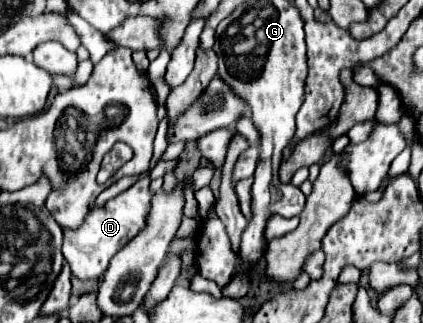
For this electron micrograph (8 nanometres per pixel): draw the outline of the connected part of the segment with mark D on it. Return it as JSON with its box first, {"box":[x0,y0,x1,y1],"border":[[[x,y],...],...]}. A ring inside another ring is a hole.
{"box":[63,178,151,280],"border":[[[139,178],[131,188],[121,192],[119,196],[107,200],[103,206],[95,206],[89,210],[85,216],[85,222],[77,230],[65,230],[65,242],[63,242],[63,256],[71,266],[71,272],[77,278],[89,280],[89,278],[99,278],[107,266],[109,260],[117,250],[121,250],[143,226],[145,226],[145,216],[149,212],[149,202],[151,202],[151,190],[149,190],[149,178]]]}

